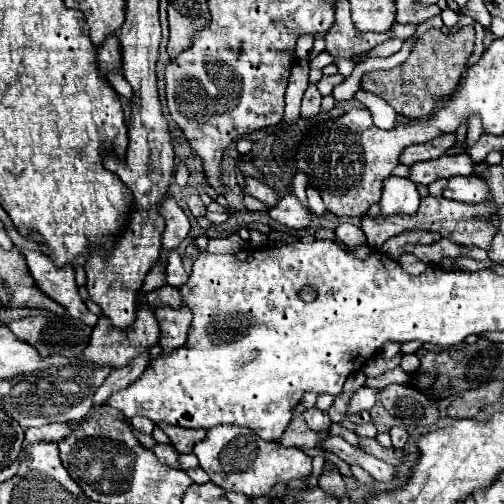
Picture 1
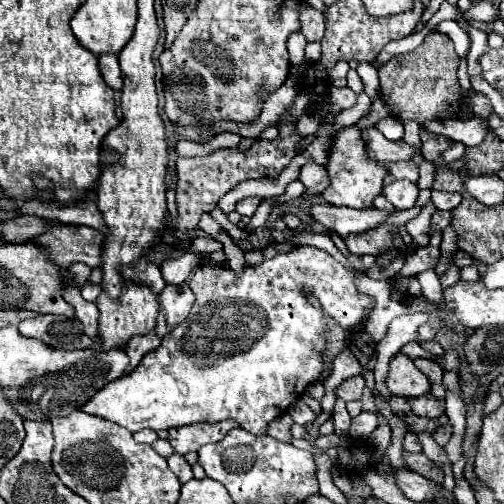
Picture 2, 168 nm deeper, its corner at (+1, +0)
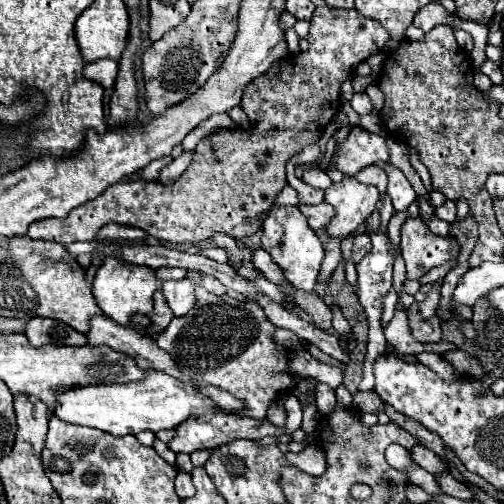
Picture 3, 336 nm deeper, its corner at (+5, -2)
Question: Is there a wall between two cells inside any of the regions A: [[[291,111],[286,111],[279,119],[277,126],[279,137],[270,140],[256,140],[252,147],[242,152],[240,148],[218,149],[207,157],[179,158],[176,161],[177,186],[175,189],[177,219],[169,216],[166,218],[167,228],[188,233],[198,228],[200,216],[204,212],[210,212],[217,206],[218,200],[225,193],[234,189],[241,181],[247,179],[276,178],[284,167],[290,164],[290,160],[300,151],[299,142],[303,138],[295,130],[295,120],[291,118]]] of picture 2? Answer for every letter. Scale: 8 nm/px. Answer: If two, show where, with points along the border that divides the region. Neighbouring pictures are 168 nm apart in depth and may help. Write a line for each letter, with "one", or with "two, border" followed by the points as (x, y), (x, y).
A: one

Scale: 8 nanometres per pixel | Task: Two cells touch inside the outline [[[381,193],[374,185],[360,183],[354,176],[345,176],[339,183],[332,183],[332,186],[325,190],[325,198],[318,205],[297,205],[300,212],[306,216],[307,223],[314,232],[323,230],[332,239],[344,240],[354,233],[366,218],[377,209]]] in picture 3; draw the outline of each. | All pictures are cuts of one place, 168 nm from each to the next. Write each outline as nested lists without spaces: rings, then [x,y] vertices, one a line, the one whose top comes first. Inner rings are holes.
[[[345,176],[325,190],[324,201],[333,205],[334,218],[323,231],[332,239],[344,240],[354,233],[377,209],[381,193],[374,185],[360,183],[354,176]]]
[[[326,201],[318,203],[318,205],[297,205],[300,212],[306,216],[307,223],[314,232],[323,230],[329,226],[330,220],[334,218],[334,207]]]

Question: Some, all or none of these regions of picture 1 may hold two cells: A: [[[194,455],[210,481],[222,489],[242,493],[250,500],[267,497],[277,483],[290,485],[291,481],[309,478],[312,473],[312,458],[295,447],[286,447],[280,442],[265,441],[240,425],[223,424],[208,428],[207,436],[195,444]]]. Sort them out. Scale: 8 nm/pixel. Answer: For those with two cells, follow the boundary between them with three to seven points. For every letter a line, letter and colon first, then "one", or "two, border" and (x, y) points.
A: one

